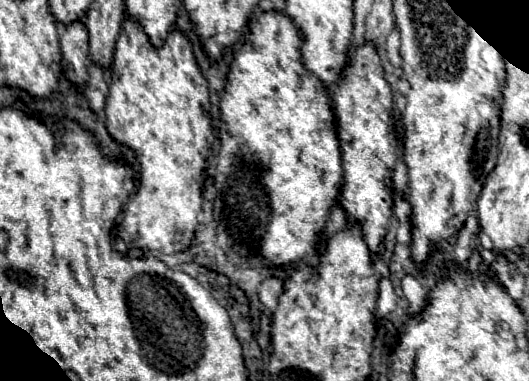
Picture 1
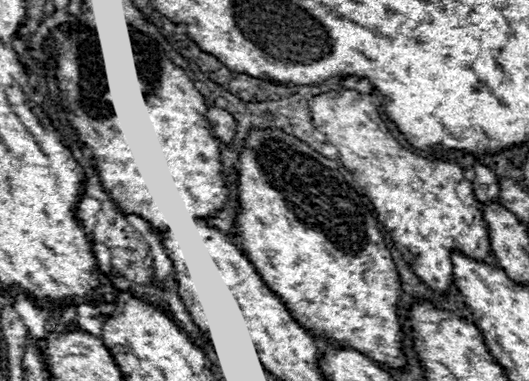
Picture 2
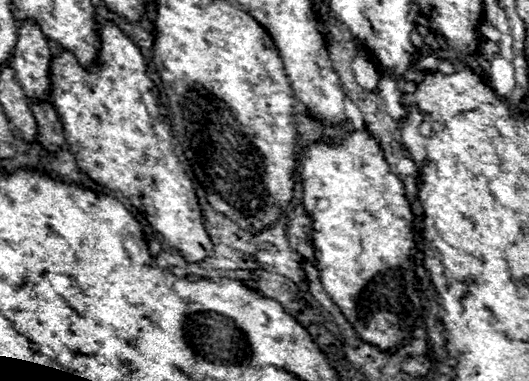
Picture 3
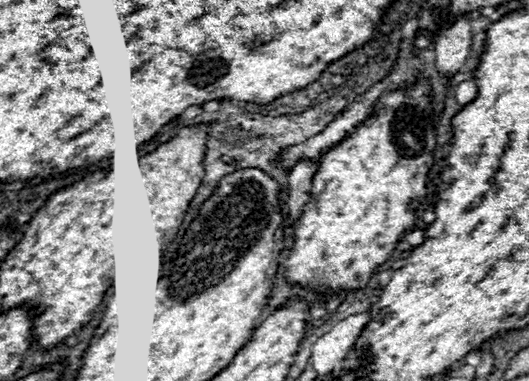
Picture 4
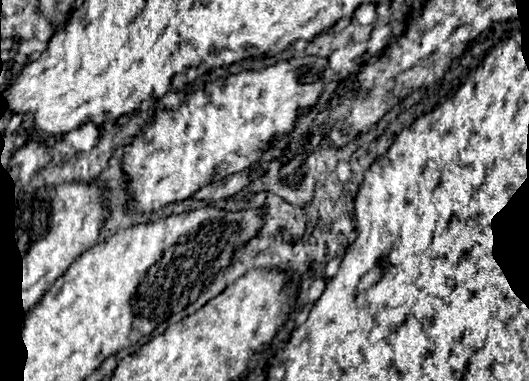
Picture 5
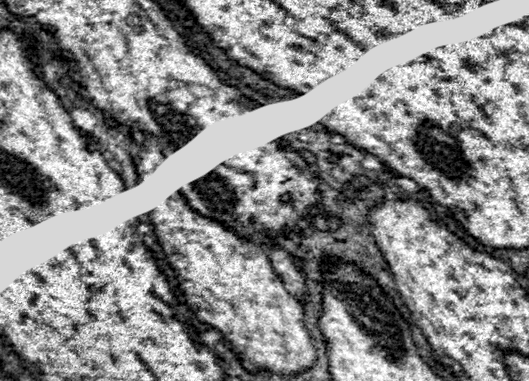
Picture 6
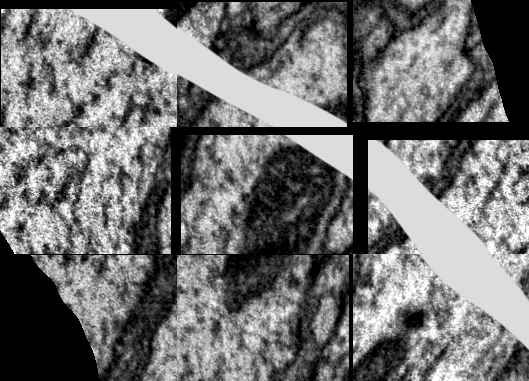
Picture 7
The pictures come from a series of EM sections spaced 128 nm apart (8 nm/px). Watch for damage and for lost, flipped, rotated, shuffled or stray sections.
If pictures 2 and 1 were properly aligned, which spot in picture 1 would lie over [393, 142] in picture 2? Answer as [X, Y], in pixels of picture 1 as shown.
[149, 169]

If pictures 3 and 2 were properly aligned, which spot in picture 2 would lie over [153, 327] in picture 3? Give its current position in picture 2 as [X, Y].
[357, 34]

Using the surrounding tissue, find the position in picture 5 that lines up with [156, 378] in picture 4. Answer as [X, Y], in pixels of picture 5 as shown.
[77, 320]

